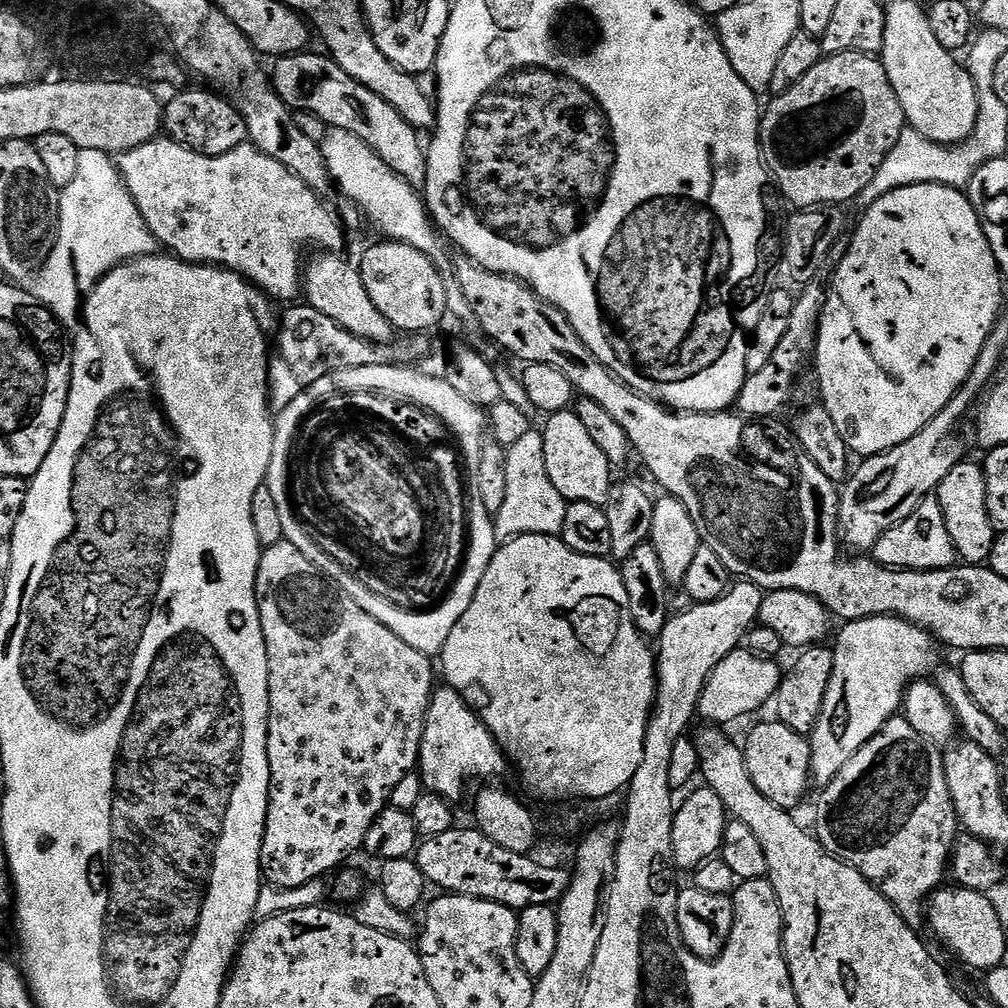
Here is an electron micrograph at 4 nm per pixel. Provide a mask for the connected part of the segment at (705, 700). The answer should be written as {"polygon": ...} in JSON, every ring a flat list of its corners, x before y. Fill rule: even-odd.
{"polygon":[[743,646,737,648,726,658,722,658,714,674,710,674,702,690,699,715,705,716,713,725,725,726,724,724,730,723,731,720,740,720,743,716,758,711,767,700,769,703,775,697,780,688,782,668,780,672,778,665,776,660,764,660]]}

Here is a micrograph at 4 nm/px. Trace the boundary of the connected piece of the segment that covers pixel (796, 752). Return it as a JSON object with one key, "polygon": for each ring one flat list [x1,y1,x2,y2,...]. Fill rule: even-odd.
{"polygon":[[775,718,769,720,769,724,758,725,749,734,748,741,743,741,746,766,750,770,750,778,754,778,754,786,762,790,767,800,779,808,796,810,812,780,812,746,808,736,790,730,790,726]]}

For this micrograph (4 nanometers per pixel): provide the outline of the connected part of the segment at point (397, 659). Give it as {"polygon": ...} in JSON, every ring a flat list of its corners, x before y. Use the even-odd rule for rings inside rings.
{"polygon":[[282,541,260,553,260,565,256,575,256,601,262,622,262,634,266,642,268,655,268,761,270,762,270,790,268,791,268,817,262,838,260,851,260,870,263,879,274,888,297,888,306,886,306,882,318,880,335,873,343,860,348,860,364,847,366,834,370,826,382,814,394,794,394,786,406,778,406,774,417,771,420,763,422,730,426,726,426,714,432,701,434,683,432,684,432,664,427,655,414,646,402,642,392,628,382,626,378,618,366,614,350,594,346,594,333,584,320,569,298,550,290,541]]}

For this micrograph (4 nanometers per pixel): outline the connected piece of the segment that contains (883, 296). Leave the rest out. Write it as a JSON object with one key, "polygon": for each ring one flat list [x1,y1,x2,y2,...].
{"polygon":[[941,184,902,186,878,198,863,215,856,233,848,240,848,253,835,265,836,277,832,280,832,288,830,284,828,301,820,319,814,368,816,364,816,380,820,383,819,399,830,418,834,418,834,426,838,426,838,434,842,434,849,453,856,455,857,452,857,457,867,458,889,452,894,446,914,438,914,434,925,428,948,405,950,398,954,398,956,391,964,385,966,378,974,370,974,362,978,362,978,354,982,354,982,346,986,346,986,338,992,333,992,327,1001,319,1000,303,1004,300,1006,280,1000,275,994,250,990,250,990,242,982,230,974,206,959,188]]}

